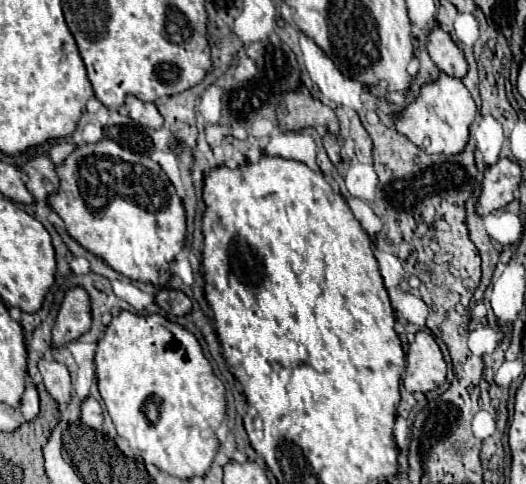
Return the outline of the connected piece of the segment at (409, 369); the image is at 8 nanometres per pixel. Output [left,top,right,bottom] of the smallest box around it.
[405,332,447,392]

